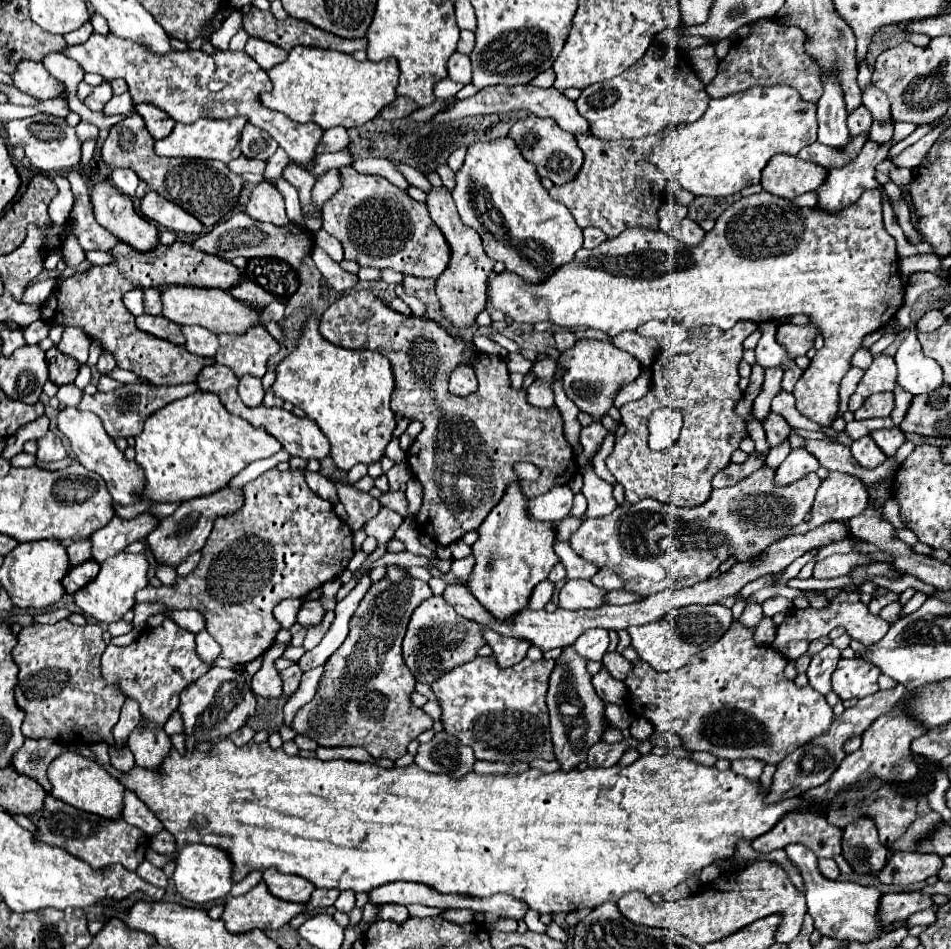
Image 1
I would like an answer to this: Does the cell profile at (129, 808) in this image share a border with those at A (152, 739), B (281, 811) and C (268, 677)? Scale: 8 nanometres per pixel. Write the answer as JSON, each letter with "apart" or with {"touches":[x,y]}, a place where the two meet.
{"A":"apart","B":{"touches":[147,806]},"C":"apart"}

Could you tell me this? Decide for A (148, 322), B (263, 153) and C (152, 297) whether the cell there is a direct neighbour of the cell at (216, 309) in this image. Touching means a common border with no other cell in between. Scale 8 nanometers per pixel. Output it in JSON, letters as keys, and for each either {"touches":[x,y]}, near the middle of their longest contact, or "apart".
{"A":{"touches":[171,320]},"B":"apart","C":{"touches":[161,301]}}

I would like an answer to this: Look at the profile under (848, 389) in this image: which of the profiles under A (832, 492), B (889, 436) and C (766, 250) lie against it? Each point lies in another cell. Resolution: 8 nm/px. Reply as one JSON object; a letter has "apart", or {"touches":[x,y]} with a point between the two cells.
{"A":"apart","B":"apart","C":{"touches":[839,390]}}

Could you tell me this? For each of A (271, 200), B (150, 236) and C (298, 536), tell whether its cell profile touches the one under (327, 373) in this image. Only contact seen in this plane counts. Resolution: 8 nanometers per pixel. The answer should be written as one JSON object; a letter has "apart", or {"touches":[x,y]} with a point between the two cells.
{"A":"apart","B":"apart","C":"apart"}

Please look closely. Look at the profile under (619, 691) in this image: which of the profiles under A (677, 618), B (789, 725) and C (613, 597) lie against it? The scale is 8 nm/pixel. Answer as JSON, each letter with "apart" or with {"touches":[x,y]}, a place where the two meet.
{"A":"apart","B":{"touches":[627,690]},"C":"apart"}

